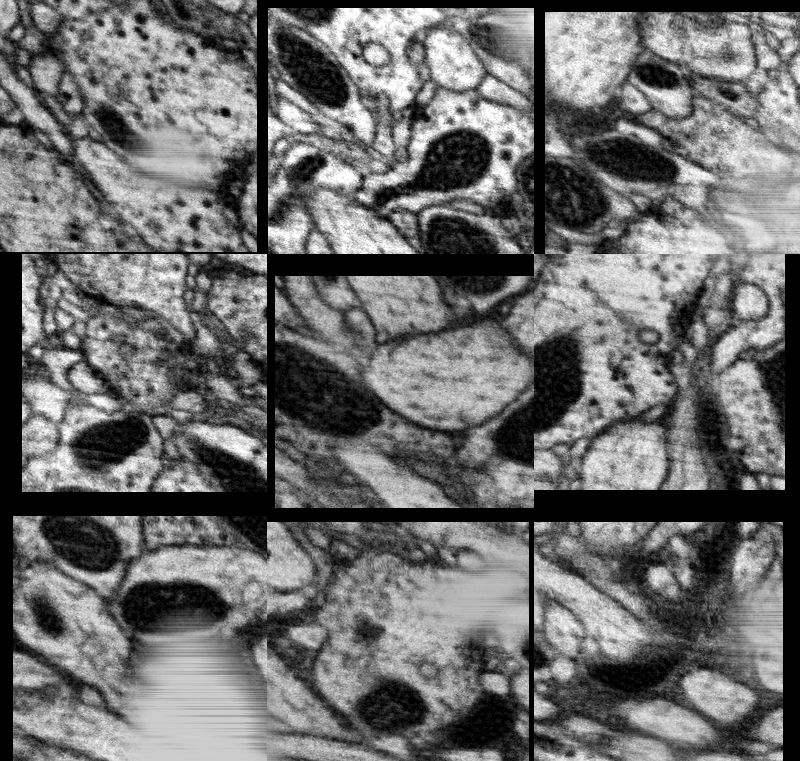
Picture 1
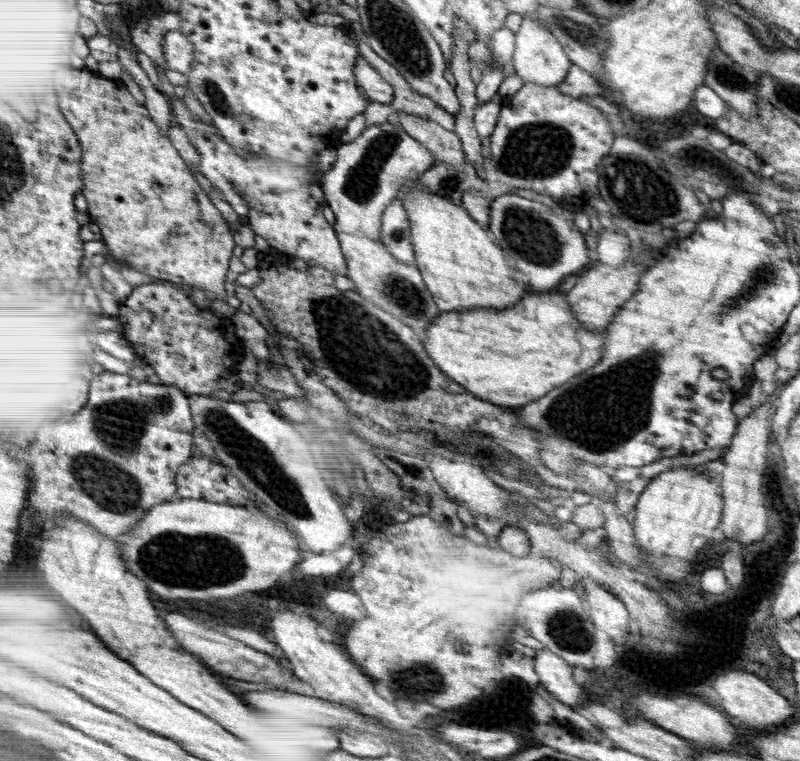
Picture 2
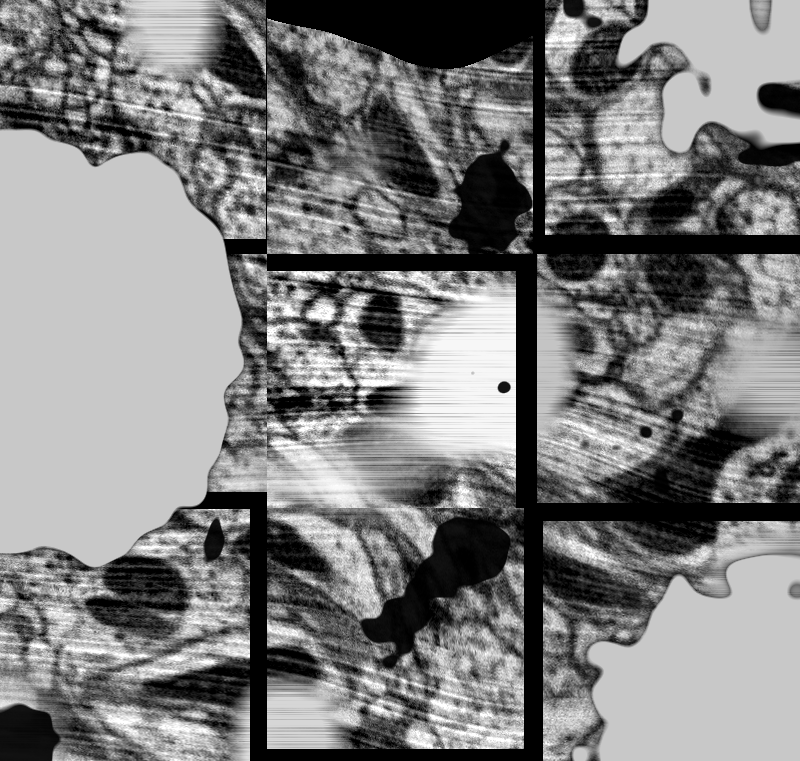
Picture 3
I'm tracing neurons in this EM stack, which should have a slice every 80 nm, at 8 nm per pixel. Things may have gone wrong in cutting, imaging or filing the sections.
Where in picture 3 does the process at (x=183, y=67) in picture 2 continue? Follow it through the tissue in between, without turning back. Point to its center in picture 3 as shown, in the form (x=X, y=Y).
(x=213, y=173)

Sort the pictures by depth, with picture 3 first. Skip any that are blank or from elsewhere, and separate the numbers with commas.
3, 2, 1

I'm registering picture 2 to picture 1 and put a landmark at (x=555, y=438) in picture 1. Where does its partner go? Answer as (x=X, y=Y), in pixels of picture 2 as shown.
(x=618, y=465)

